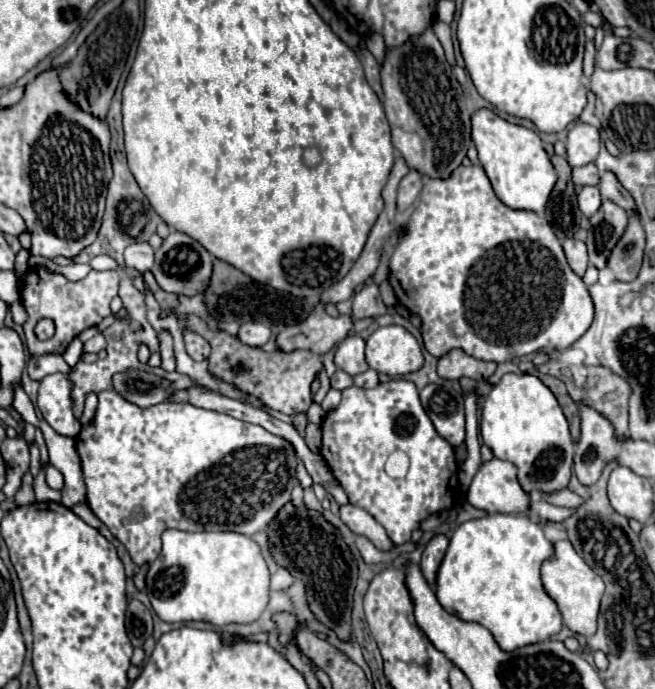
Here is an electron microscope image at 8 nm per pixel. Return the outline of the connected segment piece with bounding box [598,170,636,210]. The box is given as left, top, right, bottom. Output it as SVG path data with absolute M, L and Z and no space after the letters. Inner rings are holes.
M600 172L600 182L598 182L600 194L602 198L610 198L612 202L616 202L618 206L622 206L624 210L634 210L634 198L630 196L630 192L620 184L620 180L616 178L614 172Z

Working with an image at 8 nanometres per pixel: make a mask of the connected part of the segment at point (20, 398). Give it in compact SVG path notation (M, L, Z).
M14 384L14 402L12 402L12 406L20 412L20 416L22 416L28 424L38 426L38 418L36 418L36 412L34 412L34 404L32 404L30 398L26 396L26 392L20 388L20 384Z

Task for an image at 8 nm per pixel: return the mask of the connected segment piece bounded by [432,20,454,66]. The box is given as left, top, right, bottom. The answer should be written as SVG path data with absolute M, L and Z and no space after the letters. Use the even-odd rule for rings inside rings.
M436 20L436 22L434 22L434 26L432 26L432 30L434 30L434 34L438 36L438 40L442 42L442 46L444 46L444 50L446 50L446 58L448 58L448 60L450 60L450 64L454 66L454 50L452 50L450 26L448 26L448 24L444 24L444 22L440 22L440 20Z

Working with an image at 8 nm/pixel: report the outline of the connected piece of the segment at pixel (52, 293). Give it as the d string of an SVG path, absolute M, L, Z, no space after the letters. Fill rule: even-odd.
M32 266L22 276L22 286L20 286L20 300L22 300L26 314L28 314L28 320L24 324L24 336L26 336L26 348L28 348L30 356L64 354L68 344L82 330L96 326L106 316L112 316L110 300L118 294L118 284L120 284L120 274L116 270L108 270L108 272L90 270L86 278L72 282L64 274L50 272L44 266ZM40 318L52 318L56 324L54 338L46 340L46 342L40 342L34 334L34 326Z

